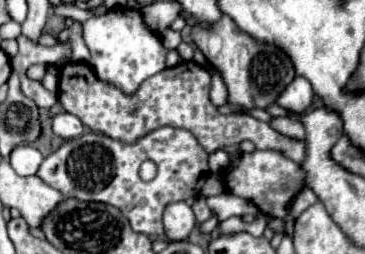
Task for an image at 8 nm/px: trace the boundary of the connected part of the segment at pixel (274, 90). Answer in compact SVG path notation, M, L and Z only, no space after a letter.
M222 16L216 24L212 24L210 30L204 30L200 26L194 26L194 44L206 60L222 74L222 80L228 88L228 104L252 110L252 108L262 108L266 110L268 106L276 104L278 96L282 94L282 88L294 80L294 66L290 58L278 50L272 44L262 44L254 38L250 38L246 32L242 32L230 16Z

